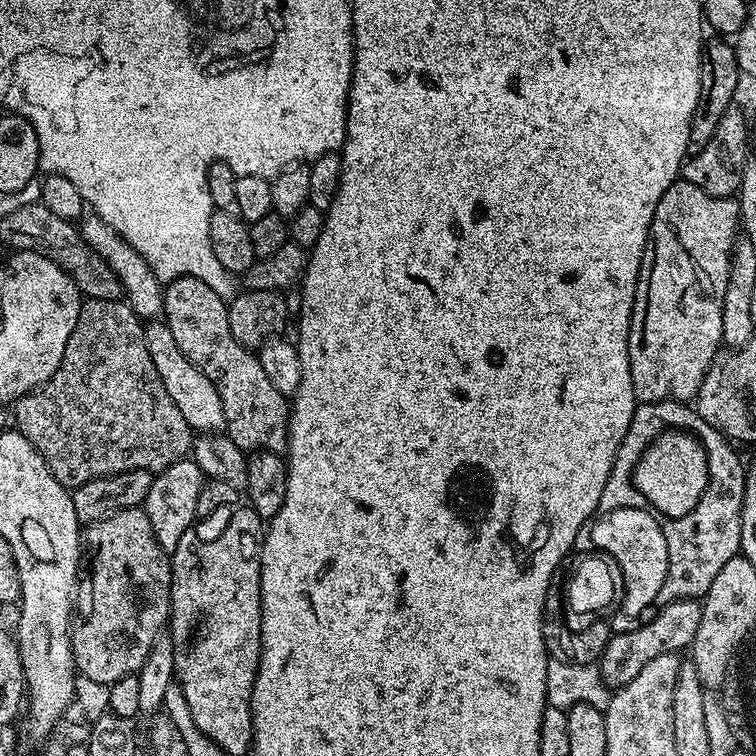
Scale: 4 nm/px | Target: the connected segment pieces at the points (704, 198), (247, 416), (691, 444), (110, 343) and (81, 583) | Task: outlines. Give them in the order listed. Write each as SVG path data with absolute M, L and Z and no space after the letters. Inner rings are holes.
M677 178L662 194L658 206L654 210L652 225L648 228L648 245L644 248L644 257L640 263L640 277L634 298L634 310L630 322L630 338L628 339L628 353L630 354L630 378L634 382L634 394L641 404L662 402L663 400L678 400L681 402L695 401L698 390L702 386L702 378L706 378L706 370L716 359L722 348L722 298L726 298L726 282L730 274L730 262L738 239L740 222L739 199L726 196L711 196L698 186L694 186L683 178Z
M193 276L167 281L164 290L164 323L170 326L178 350L214 382L218 398L222 398L226 434L246 454L254 452L283 453L288 447L290 404L266 378L259 355L236 342L230 334L228 305L206 282Z
M666 432L641 451L633 480L645 503L665 519L685 517L701 500L708 485L709 466L705 448L692 433Z
M88 298L81 303L78 322L74 326L74 334L70 334L70 342L66 342L66 354L62 354L62 362L58 366L58 370L54 370L54 374L42 387L35 388L33 392L25 394L21 400L15 401L15 408L15 431L21 432L30 442L30 446L34 446L34 450L38 450L38 454L42 454L42 462L46 462L50 474L54 474L54 478L58 478L58 482L63 488L69 490L74 490L94 478L113 476L123 472L133 472L134 470L146 470L153 474L161 472L166 470L166 466L185 459L191 453L194 443L191 426L186 422L186 418L182 418L178 406L174 406L170 394L166 394L166 386L162 386L162 378L158 378L158 370L154 370L154 361L150 359L150 350L146 350L144 324L141 317L137 316L136 312L123 299L93 300Z
M143 507L118 510L98 522L87 525L82 532L82 567L76 581L76 595L74 597L74 615L72 618L72 661L76 664L76 671L80 676L93 679L94 682L105 685L118 682L118 678L130 676L139 672L146 662L146 654L154 646L156 640L161 639L163 630L170 620L170 601L172 598L172 561L169 553L158 546L158 538L154 538L154 530L150 530L150 518L146 518Z

